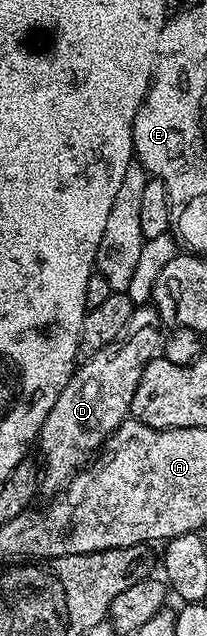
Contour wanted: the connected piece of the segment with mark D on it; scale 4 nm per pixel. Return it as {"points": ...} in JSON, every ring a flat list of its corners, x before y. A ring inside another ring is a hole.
{"points":[[150,304,135,305,124,332,112,344,93,351,87,357,90,359,75,369,60,396,56,396,56,404,52,404,52,412,48,412,36,439,36,446,42,449,40,486,45,493,47,490,54,496,65,491,79,470,106,445,112,432,131,417,132,396,136,396,145,366,163,353,163,341,164,323,158,311]]}

